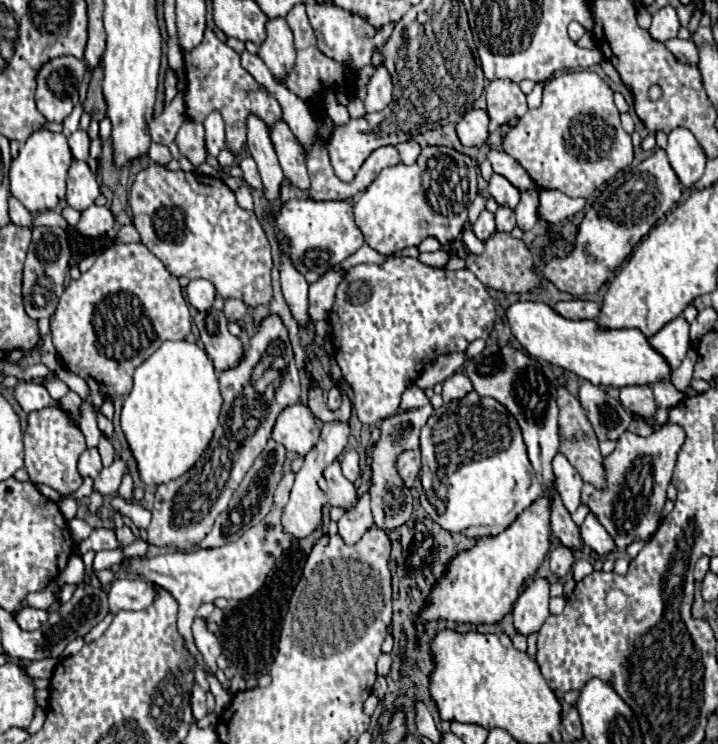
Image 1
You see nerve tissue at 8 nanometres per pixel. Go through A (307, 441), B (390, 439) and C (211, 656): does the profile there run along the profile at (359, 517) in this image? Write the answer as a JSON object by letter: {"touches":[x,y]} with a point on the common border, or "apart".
{"A":"apart","B":{"touches":[370,506]},"C":"apart"}

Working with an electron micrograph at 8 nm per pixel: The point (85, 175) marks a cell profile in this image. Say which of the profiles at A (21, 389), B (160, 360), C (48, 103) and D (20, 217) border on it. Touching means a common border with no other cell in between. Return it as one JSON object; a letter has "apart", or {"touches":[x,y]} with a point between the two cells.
{"A":"apart","B":"apart","C":"apart","D":"apart"}

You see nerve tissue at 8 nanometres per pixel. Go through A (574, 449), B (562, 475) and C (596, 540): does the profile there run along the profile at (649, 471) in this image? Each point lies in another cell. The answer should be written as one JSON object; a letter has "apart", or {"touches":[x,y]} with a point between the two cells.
{"A":{"touches":[605,476]},"B":{"touches":[580,493]},"C":{"touches":[604,528]}}

